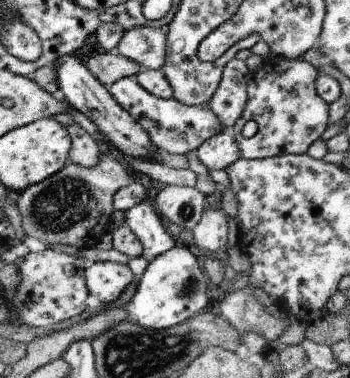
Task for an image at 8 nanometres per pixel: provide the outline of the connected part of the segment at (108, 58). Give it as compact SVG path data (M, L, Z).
M116 51L93 55L87 61L87 67L94 76L106 87L129 75L138 74L143 67Z

